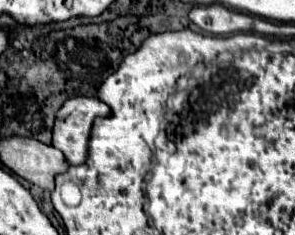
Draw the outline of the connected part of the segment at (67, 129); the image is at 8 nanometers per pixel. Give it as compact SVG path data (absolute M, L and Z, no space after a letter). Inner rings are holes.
M72 97L56 113L52 143L66 155L70 165L88 159L88 141L96 117L110 117L112 109L98 97Z

